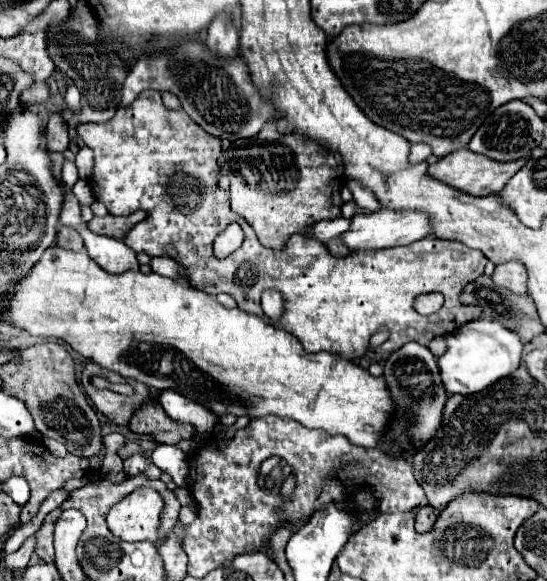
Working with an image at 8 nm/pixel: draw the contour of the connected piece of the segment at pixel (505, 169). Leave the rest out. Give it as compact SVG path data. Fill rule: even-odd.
M458 149L456 153L450 153L446 155L444 159L440 159L438 163L430 165L428 167L428 175L434 177L434 179L440 179L442 183L462 191L462 193L468 193L468 195L476 195L476 197L486 197L490 193L498 193L506 181L510 177L514 177L514 173L518 173L518 169L522 169L526 165L528 159L520 159L520 161L512 161L512 163L498 163L498 161L492 161L484 155L478 155L474 151L468 151L468 149Z

